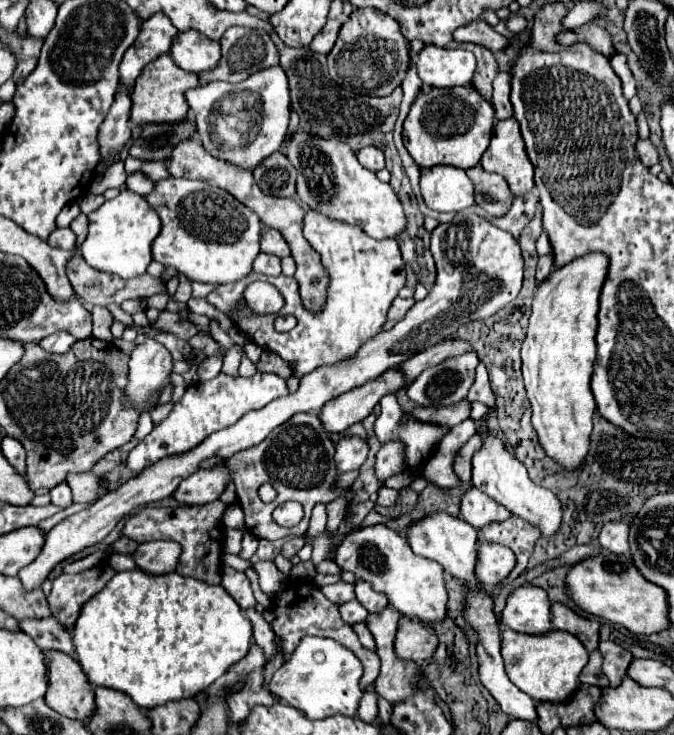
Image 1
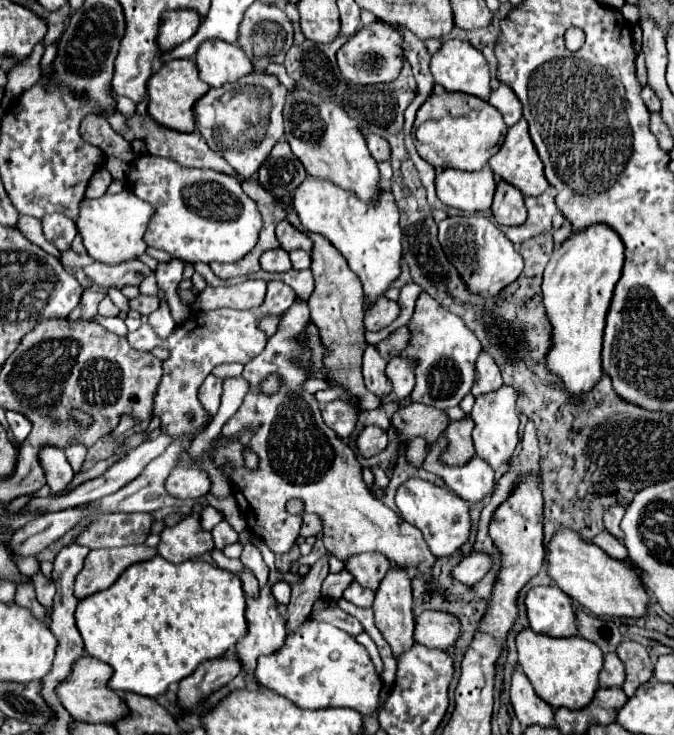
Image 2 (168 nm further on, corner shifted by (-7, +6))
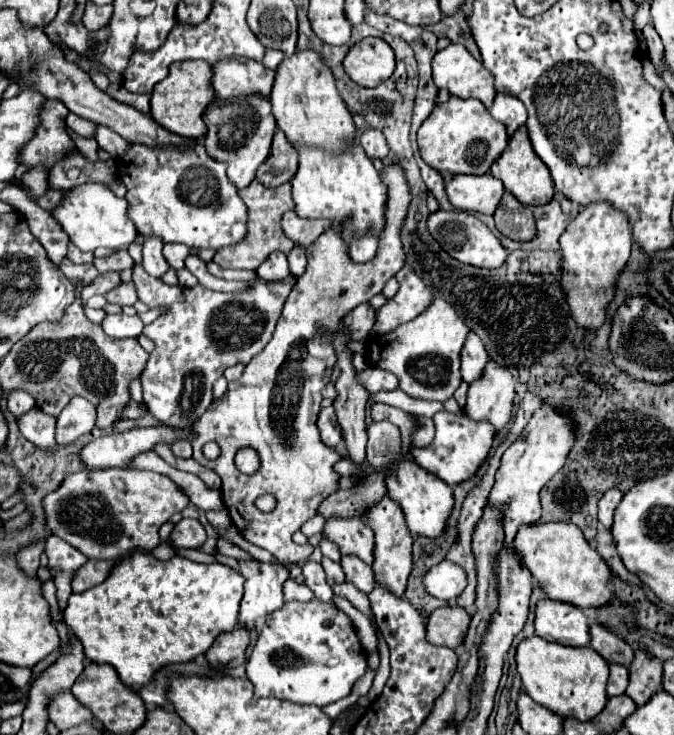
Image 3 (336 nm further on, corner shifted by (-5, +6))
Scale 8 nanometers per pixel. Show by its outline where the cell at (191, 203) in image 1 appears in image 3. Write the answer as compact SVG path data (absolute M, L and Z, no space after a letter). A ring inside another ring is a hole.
M202 142L186 146L130 144L126 154L116 160L116 166L128 188L128 218L142 236L156 234L164 242L180 242L192 250L220 250L246 236L246 204L228 180L226 164L212 160Z

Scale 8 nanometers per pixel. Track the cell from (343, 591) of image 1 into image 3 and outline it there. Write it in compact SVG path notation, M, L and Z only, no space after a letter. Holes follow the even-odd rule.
M322 558L322 568L324 568L324 572L326 572L326 580L328 580L328 584L344 582L342 566L340 566L338 562L332 562L330 558Z

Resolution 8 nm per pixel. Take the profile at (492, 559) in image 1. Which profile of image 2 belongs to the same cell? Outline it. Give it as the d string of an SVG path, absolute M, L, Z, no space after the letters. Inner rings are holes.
M472 552L470 556L466 556L460 566L454 568L454 576L456 580L472 586L476 584L480 578L484 578L484 574L488 574L488 568L492 568L492 558L488 558L488 554L476 554Z

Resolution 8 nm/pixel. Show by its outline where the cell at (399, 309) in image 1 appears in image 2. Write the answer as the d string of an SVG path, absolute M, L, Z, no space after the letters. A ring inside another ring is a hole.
M382 296L382 298L378 298L378 302L366 312L366 316L364 316L364 318L366 318L366 320L364 320L364 326L366 326L366 330L370 330L370 332L378 332L378 330L390 326L390 324L400 316L400 312L402 312L402 306L400 306L398 302L394 302L394 300L390 300L390 298Z

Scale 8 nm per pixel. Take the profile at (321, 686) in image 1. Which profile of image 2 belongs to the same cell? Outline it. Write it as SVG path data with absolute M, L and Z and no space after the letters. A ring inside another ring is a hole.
M306 620L294 636L288 636L282 650L270 656L260 656L256 678L262 686L292 700L304 710L352 708L362 716L376 710L382 688L382 680L364 646L344 630L314 620ZM332 654L336 654L336 658L332 658Z

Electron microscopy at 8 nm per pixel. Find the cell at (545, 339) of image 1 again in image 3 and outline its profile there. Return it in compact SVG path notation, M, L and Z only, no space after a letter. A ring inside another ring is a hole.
M590 202L582 208L582 212L566 226L560 248L562 248L562 288L566 292L566 300L570 304L570 314L578 322L580 328L596 330L602 326L606 318L606 306L614 296L616 276L622 272L632 246L632 228L628 216L608 204Z

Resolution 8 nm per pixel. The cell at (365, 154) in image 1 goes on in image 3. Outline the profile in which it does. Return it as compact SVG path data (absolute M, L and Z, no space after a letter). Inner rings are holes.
M368 128L368 130L362 134L360 144L362 144L364 152L368 154L368 158L372 158L372 160L374 160L374 158L384 160L384 158L388 158L388 154L390 154L388 144L386 144L386 138L384 138L384 134L382 134L380 130Z

